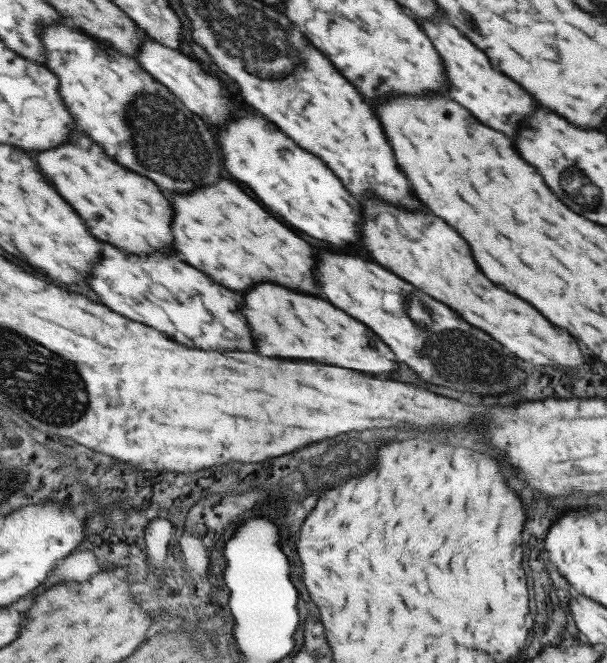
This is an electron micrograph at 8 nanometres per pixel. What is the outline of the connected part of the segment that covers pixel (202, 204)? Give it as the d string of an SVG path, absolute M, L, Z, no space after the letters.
M223 180L191 194L175 194L173 202L175 210L179 210L179 214L175 214L175 242L179 242L179 252L191 266L199 266L199 270L211 274L215 282L235 292L241 292L241 288L247 292L271 280L319 296L319 288L315 286L315 248L283 222L269 216L269 212L241 186Z

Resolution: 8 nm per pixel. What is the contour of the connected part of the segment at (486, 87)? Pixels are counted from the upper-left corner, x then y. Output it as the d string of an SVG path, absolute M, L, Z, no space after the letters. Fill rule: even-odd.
M423 22L421 28L427 34L427 38L431 38L435 52L441 56L451 88L447 96L465 110L469 110L471 116L475 116L483 126L499 130L513 140L517 134L517 126L523 122L523 118L527 118L535 110L533 98L525 90L521 90L521 86L511 82L507 76L493 70L485 54L477 50L467 38L463 38L453 26L445 22Z

